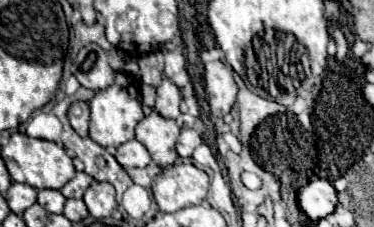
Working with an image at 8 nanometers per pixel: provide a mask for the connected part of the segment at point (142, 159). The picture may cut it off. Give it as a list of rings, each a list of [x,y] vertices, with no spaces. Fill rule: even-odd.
[[[137,139],[119,145],[117,151],[115,151],[115,159],[125,169],[129,169],[129,167],[147,167],[151,163],[149,151]]]

